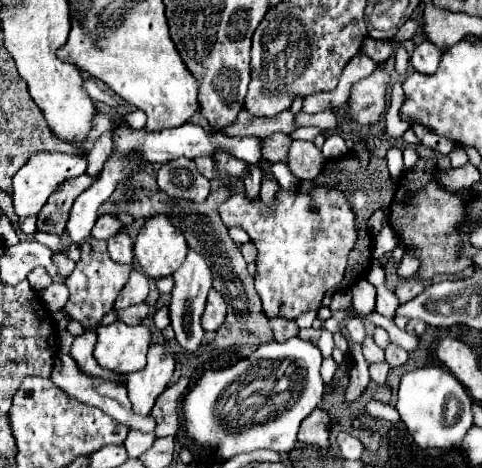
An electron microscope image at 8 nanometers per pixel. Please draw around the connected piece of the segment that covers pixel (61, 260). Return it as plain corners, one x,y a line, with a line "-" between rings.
57,252
57,254
53,256
53,264
57,266
57,272
59,272
59,276
63,276
63,278
67,278
67,276
71,274
73,266
75,266
75,262
69,260
63,252

